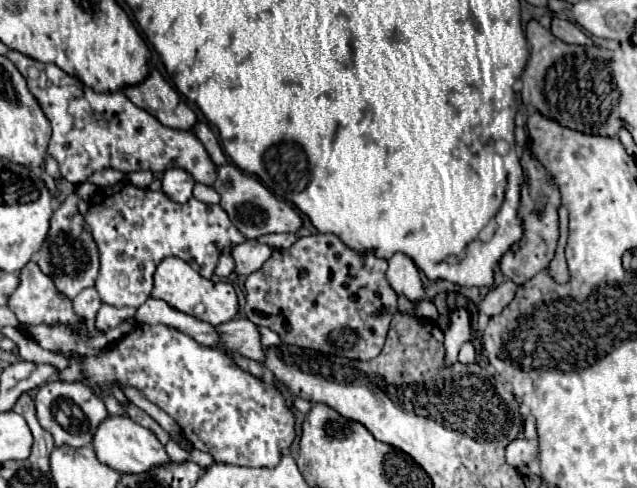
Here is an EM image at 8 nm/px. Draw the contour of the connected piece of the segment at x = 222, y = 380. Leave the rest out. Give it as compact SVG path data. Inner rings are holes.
M143 324L123 336L113 346L105 348L97 356L79 356L73 352L69 366L59 372L61 382L81 382L91 388L97 396L111 394L111 386L137 388L149 402L165 410L181 428L181 434L193 448L209 452L217 464L251 466L251 468L275 468L279 456L289 450L295 440L295 414L287 408L283 394L273 382L259 380L251 372L239 368L227 352L219 348L207 348L191 340L191 336L165 324Z

